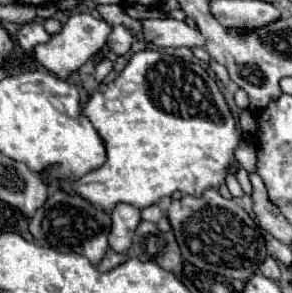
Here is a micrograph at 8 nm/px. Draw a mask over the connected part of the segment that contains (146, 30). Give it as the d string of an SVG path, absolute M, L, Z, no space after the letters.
M142 19L142 33L146 43L158 47L202 47L206 43L198 29L188 27L176 19Z

